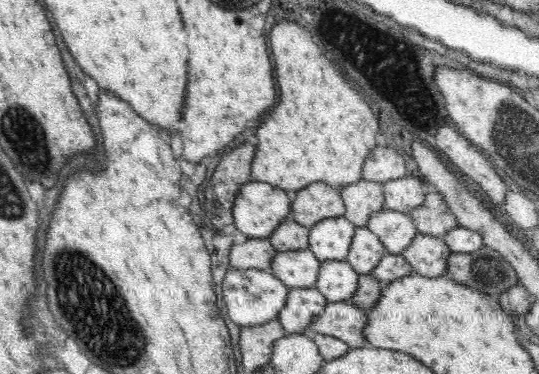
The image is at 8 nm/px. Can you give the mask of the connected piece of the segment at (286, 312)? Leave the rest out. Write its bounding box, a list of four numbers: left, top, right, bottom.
[278,287,327,334]

